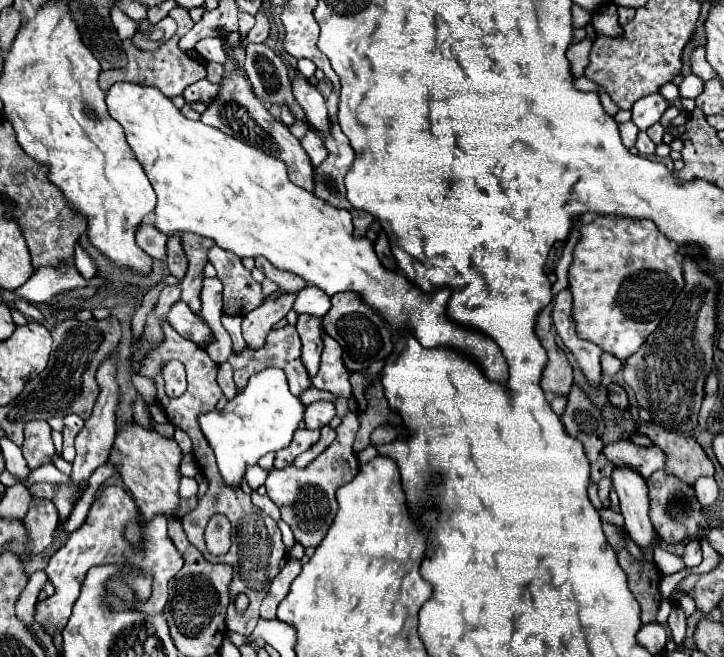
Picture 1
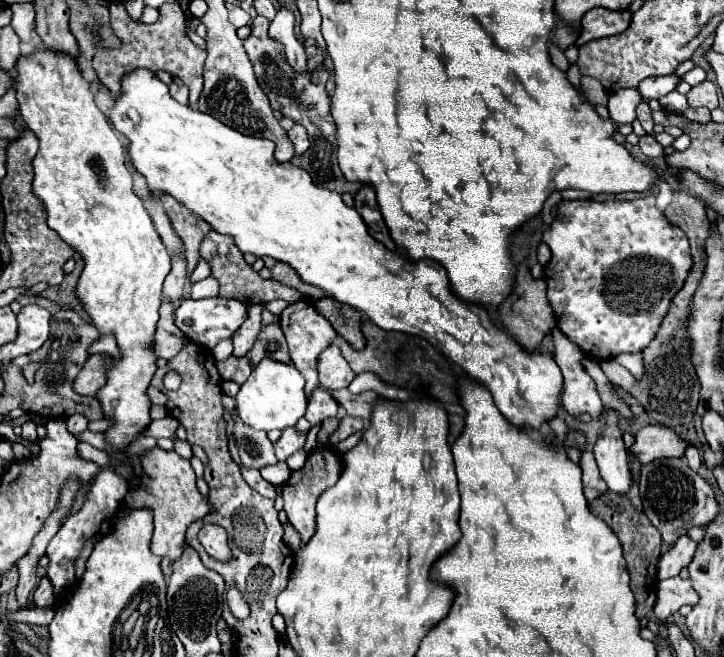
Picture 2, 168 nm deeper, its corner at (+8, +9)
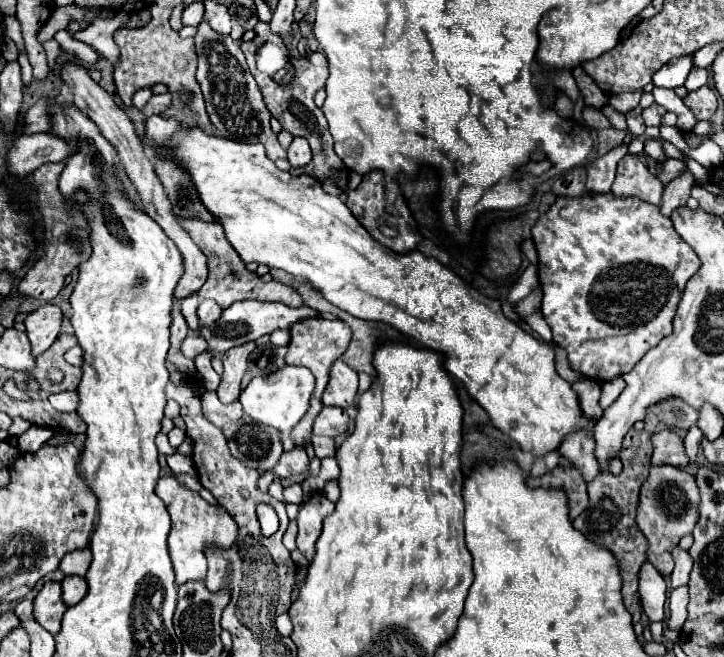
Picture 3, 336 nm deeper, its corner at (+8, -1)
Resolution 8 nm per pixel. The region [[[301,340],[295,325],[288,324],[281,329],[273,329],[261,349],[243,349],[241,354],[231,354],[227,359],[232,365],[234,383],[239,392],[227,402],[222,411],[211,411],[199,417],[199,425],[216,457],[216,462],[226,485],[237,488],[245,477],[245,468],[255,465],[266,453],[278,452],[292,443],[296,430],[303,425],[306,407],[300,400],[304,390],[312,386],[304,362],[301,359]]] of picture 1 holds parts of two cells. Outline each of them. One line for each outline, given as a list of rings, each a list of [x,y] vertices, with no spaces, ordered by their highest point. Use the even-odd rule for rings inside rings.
[[[288,324],[284,328],[270,331],[266,343],[261,349],[251,350],[245,348],[241,354],[231,354],[227,361],[232,365],[232,370],[234,370],[233,380],[237,389],[239,391],[244,390],[251,375],[254,375],[254,373],[259,373],[263,369],[268,369],[269,367],[276,367],[286,373],[287,383],[291,392],[298,396],[301,395],[304,390],[312,386],[311,377],[308,376],[308,372],[306,372],[306,368],[304,367],[304,362],[301,359],[301,348],[301,340],[296,326]]]
[[[269,367],[251,375],[244,390],[227,402],[222,411],[199,417],[199,425],[216,457],[226,485],[237,488],[245,477],[245,468],[255,465],[266,453],[278,452],[292,443],[296,430],[303,425],[306,407],[289,389],[286,373]]]

